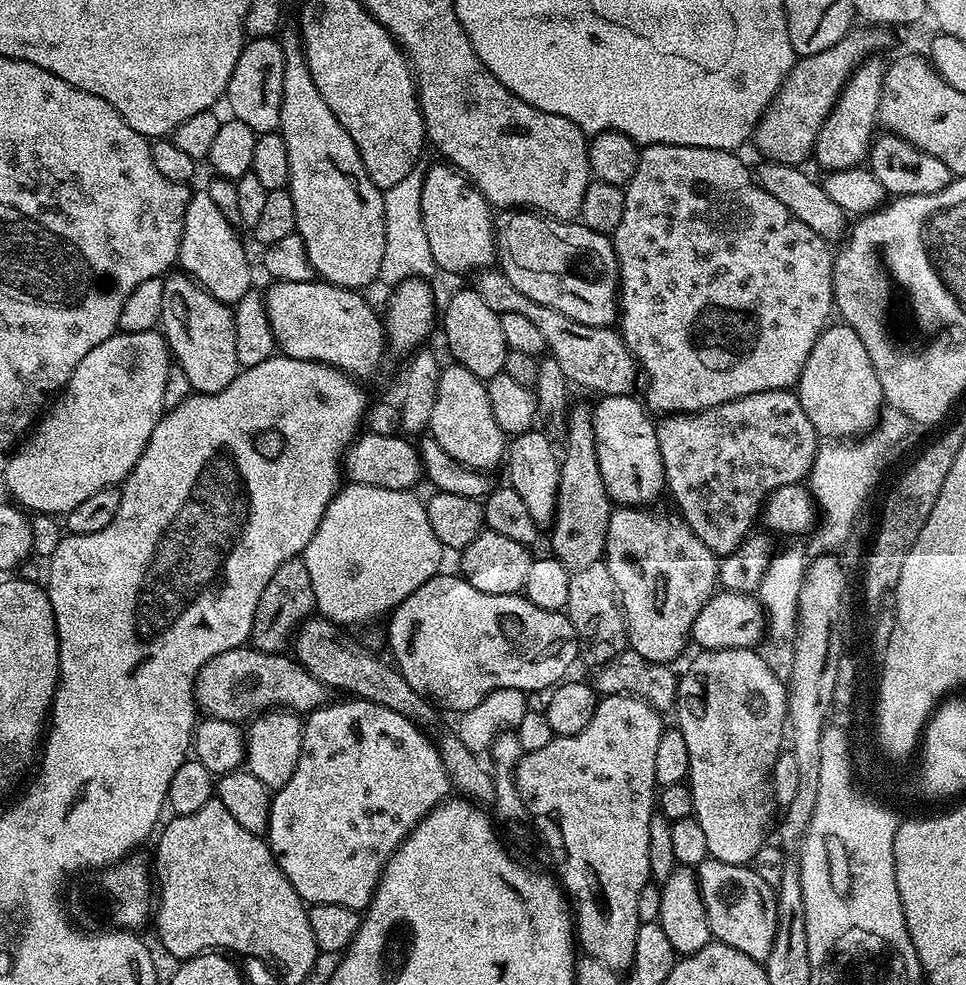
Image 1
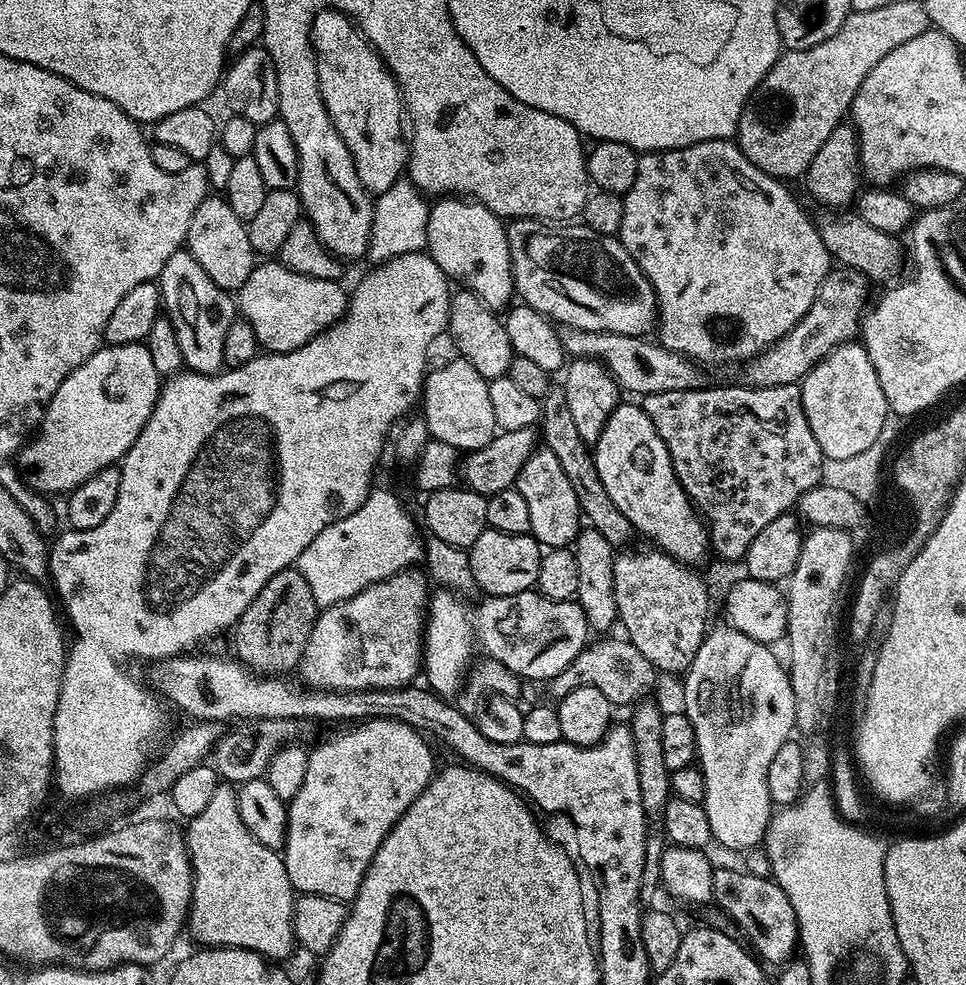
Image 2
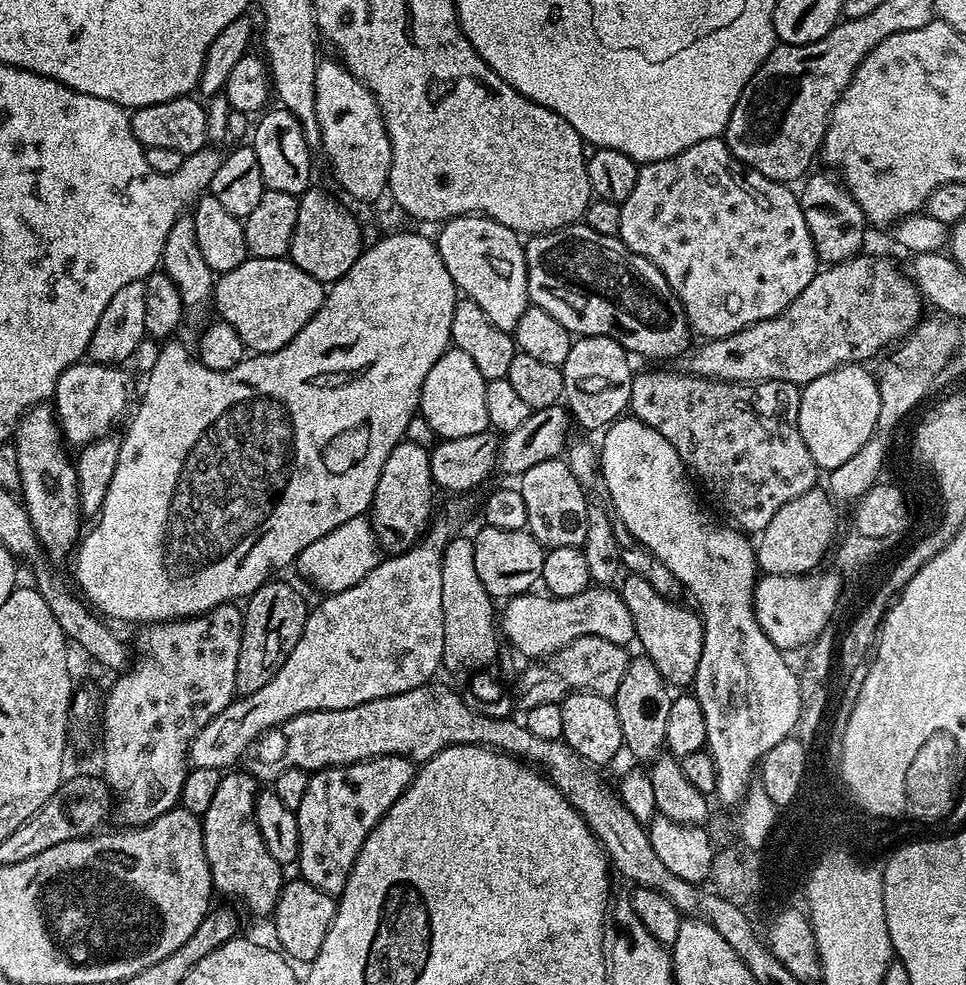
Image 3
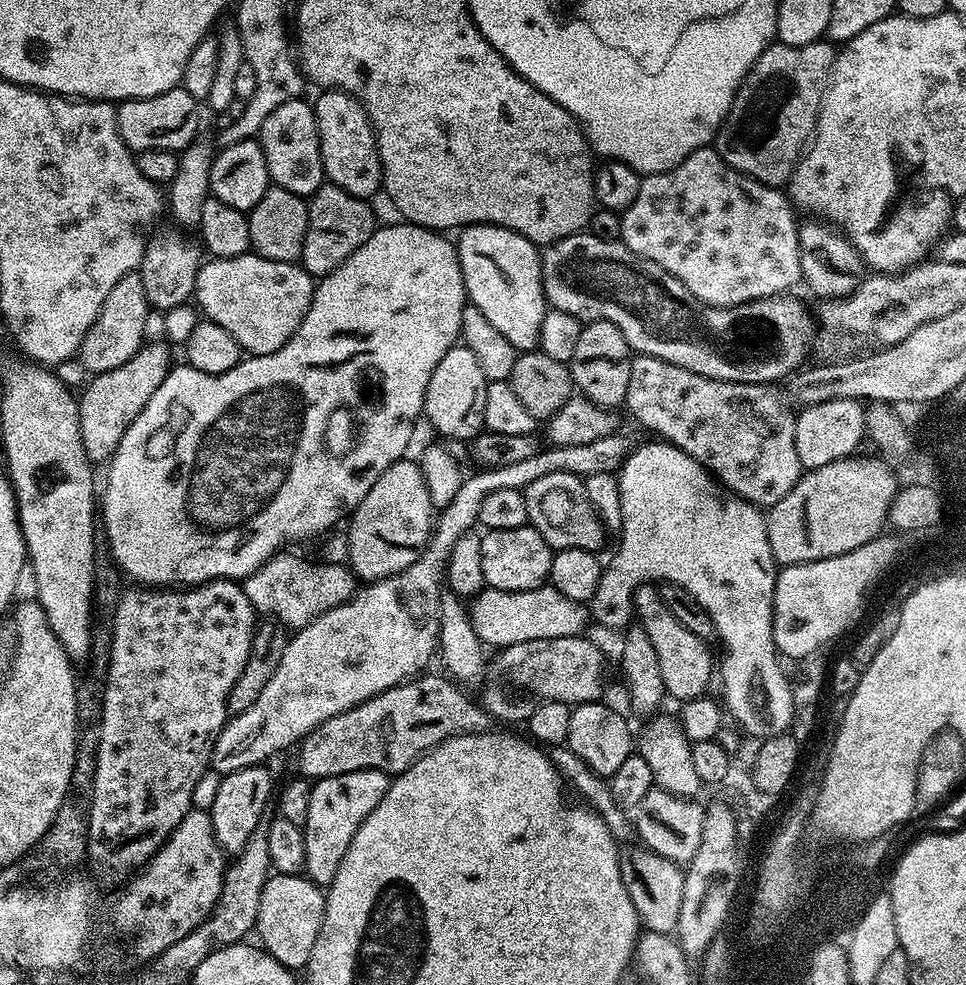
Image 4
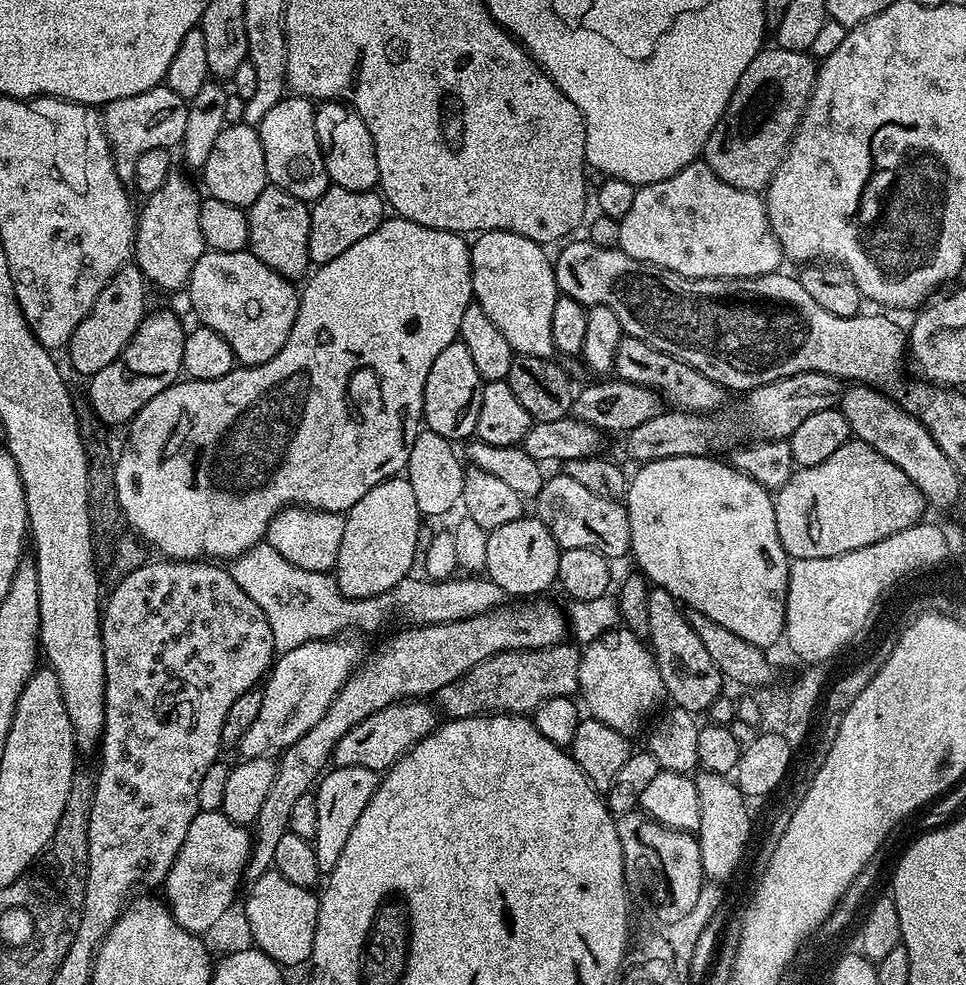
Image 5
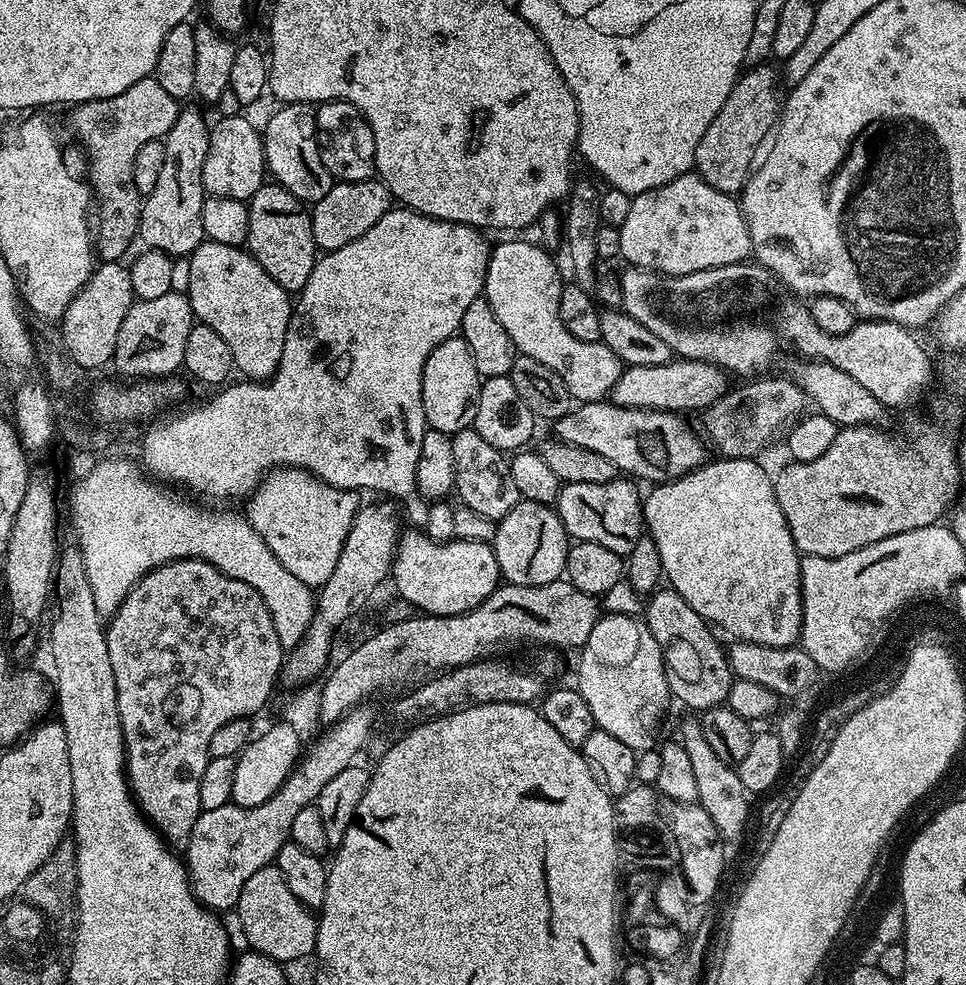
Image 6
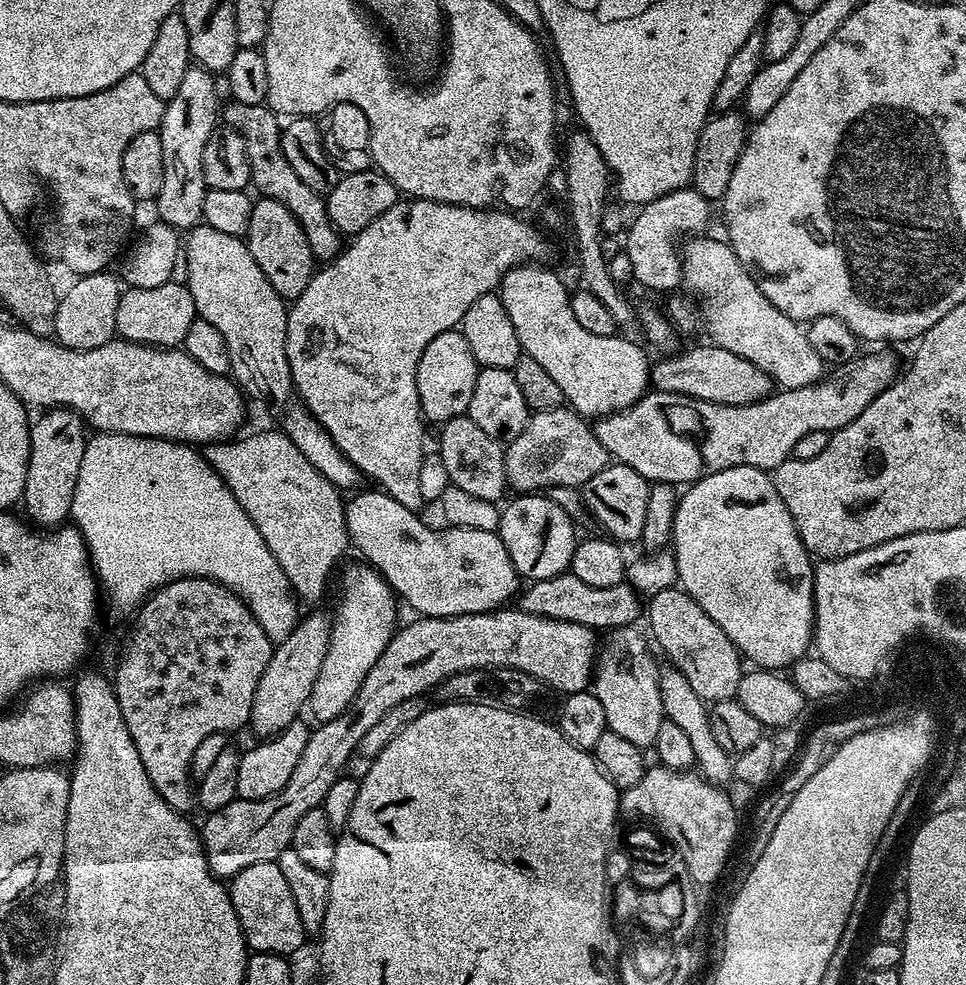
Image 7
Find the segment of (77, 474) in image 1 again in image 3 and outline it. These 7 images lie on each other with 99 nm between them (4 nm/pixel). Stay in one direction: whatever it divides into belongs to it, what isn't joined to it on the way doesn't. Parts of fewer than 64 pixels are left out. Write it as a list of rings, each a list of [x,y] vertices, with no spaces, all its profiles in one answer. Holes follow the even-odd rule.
[[[81,362],[67,368],[58,378],[54,411],[69,445],[83,446],[100,440],[115,429],[112,427],[123,418],[124,411],[126,416],[132,400],[132,376],[126,369],[114,364]]]

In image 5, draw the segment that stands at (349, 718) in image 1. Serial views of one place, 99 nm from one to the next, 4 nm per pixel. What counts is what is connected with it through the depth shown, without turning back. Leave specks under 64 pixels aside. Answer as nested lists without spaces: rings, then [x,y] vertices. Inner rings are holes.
[[[362,766],[333,767],[321,775],[314,788],[318,802],[318,827],[315,828],[312,839],[314,858],[321,873],[327,874],[334,870],[338,857],[346,846],[346,838],[350,838],[350,830],[354,830],[354,822],[362,818],[362,810],[366,810],[370,798],[374,798],[380,781],[378,773]]]

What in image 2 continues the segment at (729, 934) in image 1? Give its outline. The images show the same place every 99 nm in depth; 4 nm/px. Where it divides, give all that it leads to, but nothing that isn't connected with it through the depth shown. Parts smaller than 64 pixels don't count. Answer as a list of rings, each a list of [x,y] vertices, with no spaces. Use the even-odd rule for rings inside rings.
[[[717,867],[712,874],[712,900],[715,907],[728,915],[735,927],[736,924],[740,927],[739,935],[765,965],[783,966],[797,955],[800,931],[796,925],[794,906],[790,906],[790,898],[775,879],[765,876],[739,872],[736,868]]]

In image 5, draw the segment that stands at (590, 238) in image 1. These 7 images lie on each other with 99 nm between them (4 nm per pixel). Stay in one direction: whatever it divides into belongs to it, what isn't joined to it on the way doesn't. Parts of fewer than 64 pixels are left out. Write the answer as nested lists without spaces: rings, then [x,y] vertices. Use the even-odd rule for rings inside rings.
[[[580,238],[577,244],[565,243],[560,253],[555,253],[554,267],[556,270],[556,287],[561,293],[570,298],[574,298],[580,304],[591,306],[594,304],[602,304],[614,310],[614,314],[618,314],[618,322],[623,326],[627,335],[644,340],[650,346],[654,346],[658,350],[662,350],[666,354],[670,354],[674,358],[678,358],[682,362],[686,362],[694,370],[701,372],[706,378],[710,378],[721,388],[731,390],[733,388],[736,394],[743,394],[754,390],[758,386],[762,386],[766,382],[778,382],[787,376],[794,374],[802,374],[803,372],[821,372],[822,374],[830,374],[831,376],[839,376],[844,382],[859,382],[861,385],[884,386],[882,384],[892,384],[896,380],[896,375],[900,372],[900,363],[906,360],[906,332],[903,328],[892,320],[887,320],[884,316],[864,316],[865,314],[857,314],[855,316],[835,316],[830,314],[830,310],[822,310],[822,306],[818,306],[818,302],[814,302],[814,298],[810,298],[810,293],[806,291],[806,286],[802,286],[802,282],[795,275],[787,276],[784,270],[777,270],[766,274],[765,276],[751,276],[750,278],[742,278],[741,280],[723,280],[722,278],[686,278],[674,274],[665,268],[659,268],[653,264],[646,262],[638,262],[634,258],[630,258],[630,254],[621,252],[619,248],[603,248],[602,246],[594,246],[587,238]]]

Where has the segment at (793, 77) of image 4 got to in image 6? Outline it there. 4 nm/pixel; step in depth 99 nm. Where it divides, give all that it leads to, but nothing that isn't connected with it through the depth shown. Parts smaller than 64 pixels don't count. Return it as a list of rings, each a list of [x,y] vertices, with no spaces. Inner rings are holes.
[[[768,62],[757,64],[748,70],[752,72],[745,71],[741,75],[734,90],[730,90],[730,98],[726,98],[722,110],[718,110],[714,122],[706,126],[702,142],[698,142],[695,171],[703,180],[710,182],[714,190],[722,190],[728,196],[736,196],[744,191],[744,183],[753,171],[760,143],[769,139],[770,133],[778,124],[782,91],[780,92],[779,86],[776,85],[777,69],[775,72],[770,65]]]

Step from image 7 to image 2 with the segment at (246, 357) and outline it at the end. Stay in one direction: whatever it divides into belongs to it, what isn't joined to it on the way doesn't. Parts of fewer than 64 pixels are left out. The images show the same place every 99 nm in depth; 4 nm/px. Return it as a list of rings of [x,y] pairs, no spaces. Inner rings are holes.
[[[260,262],[238,289],[238,312],[254,326],[254,334],[265,353],[298,350],[319,332],[343,320],[349,293],[346,288],[344,292],[342,285],[340,280],[298,274],[279,262]]]

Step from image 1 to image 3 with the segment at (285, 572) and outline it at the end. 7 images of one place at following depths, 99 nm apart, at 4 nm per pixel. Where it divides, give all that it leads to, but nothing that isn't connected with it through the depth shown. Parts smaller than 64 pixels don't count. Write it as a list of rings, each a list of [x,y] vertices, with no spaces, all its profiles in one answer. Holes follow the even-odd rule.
[[[269,579],[261,583],[260,587],[247,597],[243,605],[244,625],[242,626],[242,650],[238,650],[238,670],[234,673],[234,686],[236,696],[249,696],[278,670],[282,670],[282,662],[290,658],[290,650],[298,646],[298,638],[302,638],[302,630],[308,621],[310,604],[304,601],[304,596],[292,584],[287,584],[284,580]]]

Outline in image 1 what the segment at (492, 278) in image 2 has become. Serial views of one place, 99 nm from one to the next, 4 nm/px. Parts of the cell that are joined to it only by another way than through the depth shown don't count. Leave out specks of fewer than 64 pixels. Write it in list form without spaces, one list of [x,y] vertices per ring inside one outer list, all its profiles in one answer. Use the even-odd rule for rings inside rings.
[[[439,162],[424,173],[422,223],[426,228],[434,262],[441,273],[475,274],[497,259],[494,212],[486,197],[467,176],[447,163]],[[492,212],[493,216],[492,216]]]

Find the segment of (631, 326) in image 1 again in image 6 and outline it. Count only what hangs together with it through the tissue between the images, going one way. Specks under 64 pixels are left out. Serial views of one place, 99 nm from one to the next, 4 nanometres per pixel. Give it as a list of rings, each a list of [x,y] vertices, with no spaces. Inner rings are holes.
[[[695,171],[674,178],[674,182],[666,182],[666,186],[658,186],[632,197],[630,215],[619,229],[622,234],[620,256],[628,259],[627,263],[633,268],[661,272],[663,276],[685,276],[698,270],[739,264],[747,261],[754,252],[739,199],[726,195],[722,190],[714,190],[714,186],[710,186],[710,182],[703,180]]]

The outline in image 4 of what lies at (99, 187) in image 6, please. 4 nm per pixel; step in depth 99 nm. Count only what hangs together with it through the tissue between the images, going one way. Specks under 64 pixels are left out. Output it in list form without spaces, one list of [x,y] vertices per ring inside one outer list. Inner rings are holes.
[[[177,86],[154,98],[119,101],[116,121],[120,136],[133,153],[139,154],[151,148],[183,150],[198,136],[196,127],[200,124],[200,112],[196,108],[199,108],[196,99],[185,88]]]

